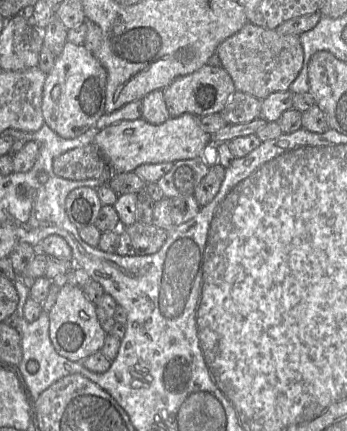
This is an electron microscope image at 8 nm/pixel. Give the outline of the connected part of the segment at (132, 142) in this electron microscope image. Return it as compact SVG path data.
M182 114L170 117L160 125L151 124L143 118L121 121L100 130L94 144L114 173L133 172L142 164L205 158L212 146L211 135L201 128L199 119L193 114Z

